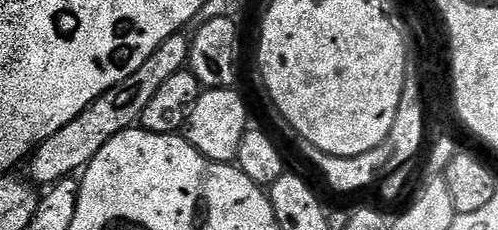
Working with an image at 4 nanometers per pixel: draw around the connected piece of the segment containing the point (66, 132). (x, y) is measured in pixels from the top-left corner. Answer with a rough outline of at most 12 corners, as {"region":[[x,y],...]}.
{"region":[[187,34],[166,37],[126,81],[102,93],[26,163],[31,182],[83,172],[174,73]]}

